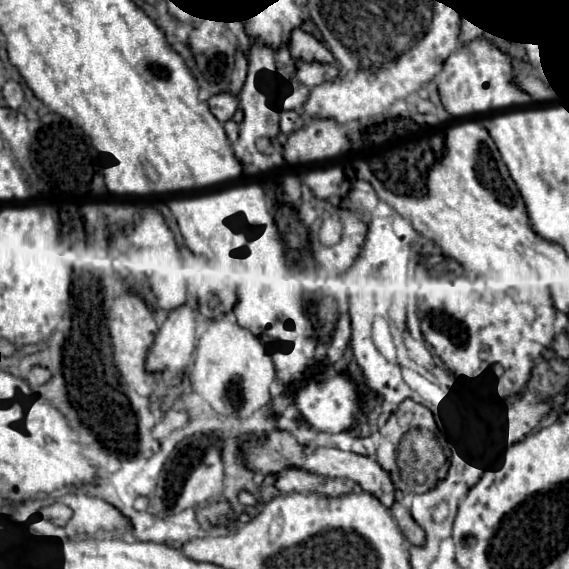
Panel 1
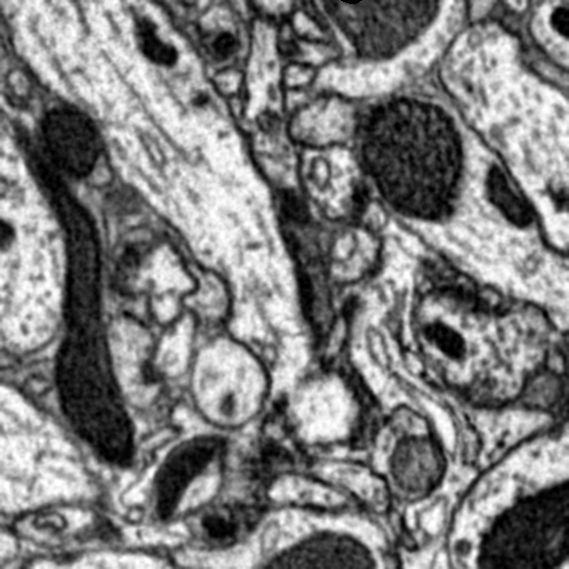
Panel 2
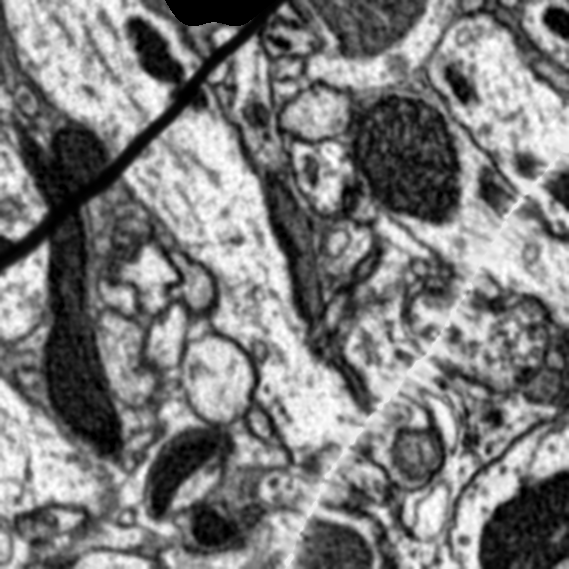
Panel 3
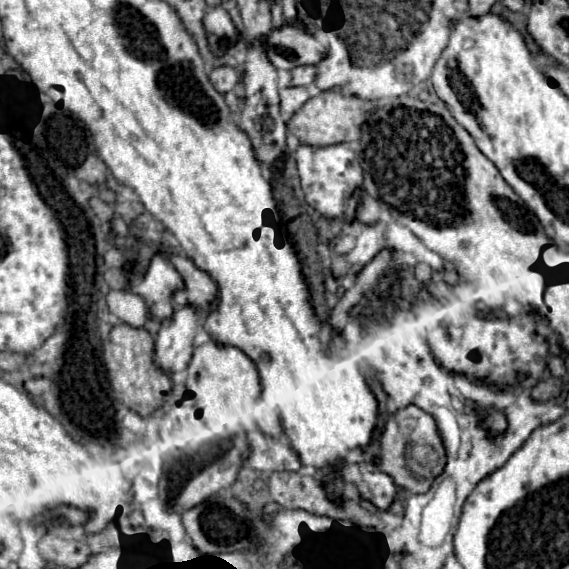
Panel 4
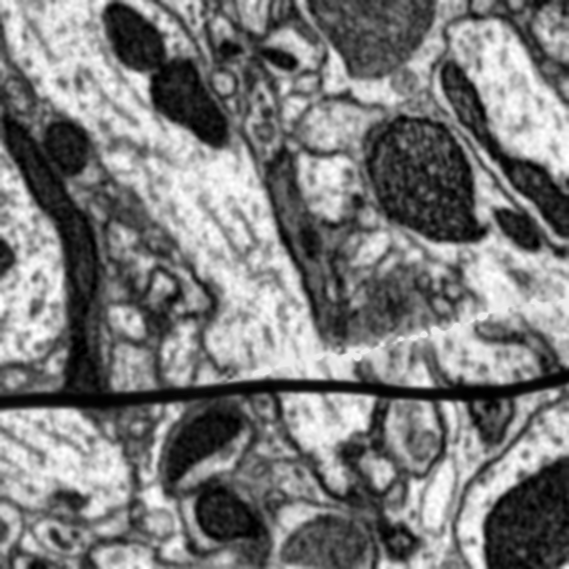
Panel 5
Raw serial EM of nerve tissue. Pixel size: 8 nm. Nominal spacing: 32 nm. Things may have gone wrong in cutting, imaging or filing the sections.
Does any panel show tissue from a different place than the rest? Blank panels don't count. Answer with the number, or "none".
none

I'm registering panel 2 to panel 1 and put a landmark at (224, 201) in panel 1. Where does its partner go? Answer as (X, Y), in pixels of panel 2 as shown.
(235, 223)

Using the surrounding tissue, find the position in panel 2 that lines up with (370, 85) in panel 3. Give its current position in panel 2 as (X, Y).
(382, 91)

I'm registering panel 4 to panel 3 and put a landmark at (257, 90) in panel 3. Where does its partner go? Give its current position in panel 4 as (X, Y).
(265, 99)

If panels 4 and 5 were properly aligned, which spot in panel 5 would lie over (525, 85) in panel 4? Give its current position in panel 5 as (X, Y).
(525, 91)

